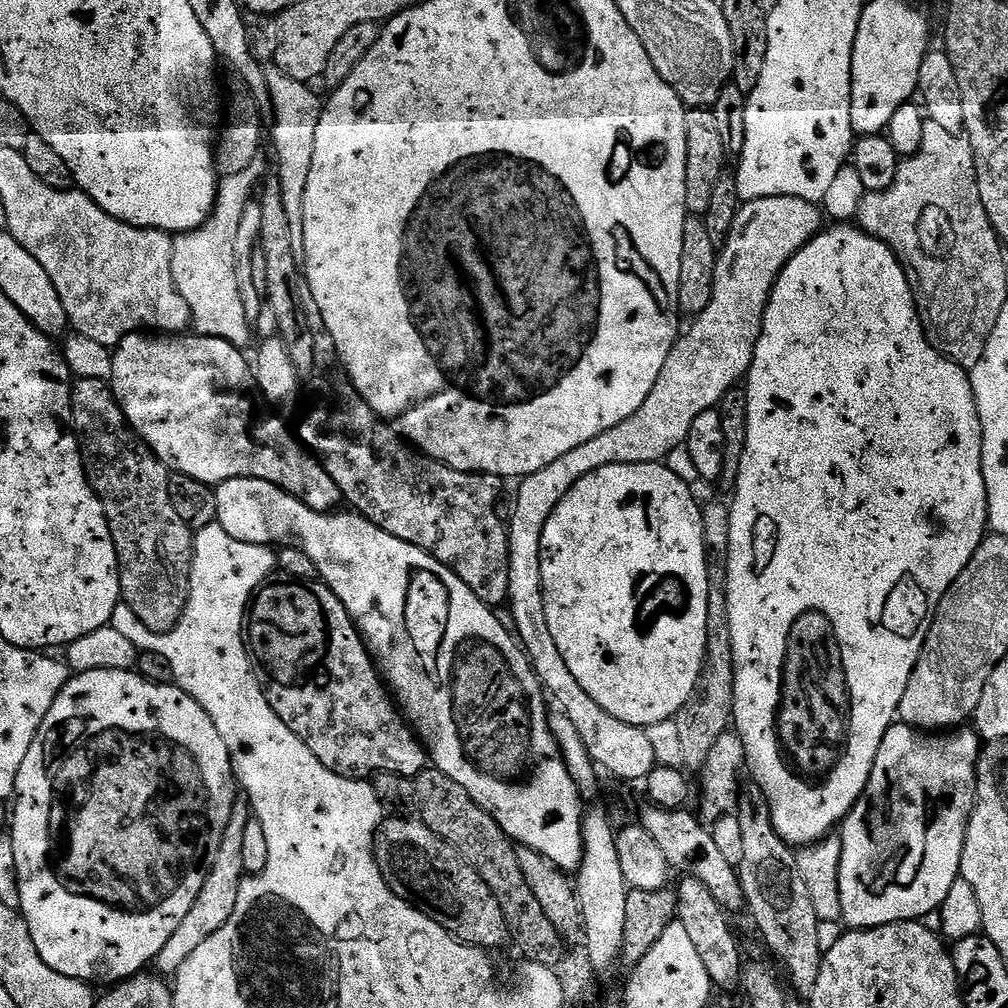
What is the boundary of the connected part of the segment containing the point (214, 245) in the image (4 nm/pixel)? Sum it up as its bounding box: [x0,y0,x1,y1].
[172,166,262,350]

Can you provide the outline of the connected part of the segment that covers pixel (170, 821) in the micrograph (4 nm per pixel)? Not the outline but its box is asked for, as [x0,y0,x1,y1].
[10,670,238,986]

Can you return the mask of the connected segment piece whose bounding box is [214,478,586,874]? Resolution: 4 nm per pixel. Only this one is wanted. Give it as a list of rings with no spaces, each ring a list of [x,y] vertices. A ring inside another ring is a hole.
[[[230,478],[226,482],[215,485],[214,491],[216,493],[216,523],[222,526],[222,530],[226,530],[226,534],[230,534],[230,538],[238,538],[238,542],[250,542],[251,544],[297,548],[302,550],[302,554],[306,554],[306,558],[310,558],[310,562],[314,562],[317,577],[339,598],[342,606],[346,606],[350,618],[359,628],[365,644],[368,645],[368,651],[372,653],[373,661],[401,713],[414,729],[417,737],[426,745],[431,763],[440,768],[442,774],[454,778],[454,782],[458,782],[458,786],[462,786],[462,790],[466,790],[466,794],[470,794],[470,798],[474,798],[474,802],[478,802],[478,806],[482,806],[482,810],[489,812],[498,822],[498,826],[502,826],[505,834],[517,845],[542,854],[542,858],[548,858],[550,862],[554,862],[554,866],[561,868],[564,872],[569,874],[579,872],[580,863],[584,857],[586,807],[584,808],[583,802],[580,801],[582,799],[580,788],[574,782],[574,778],[570,778],[570,770],[566,770],[554,734],[550,734],[548,725],[550,708],[549,705],[544,705],[544,700],[546,701],[544,687],[532,670],[527,652],[524,651],[519,639],[510,631],[509,625],[505,621],[504,625],[492,613],[495,611],[489,605],[482,603],[474,594],[474,590],[470,590],[470,586],[466,586],[466,582],[462,582],[462,578],[458,578],[458,574],[454,574],[449,568],[442,566],[442,562],[435,560],[430,553],[422,551],[413,544],[402,542],[402,538],[394,538],[394,534],[386,534],[386,530],[374,526],[365,516],[361,516],[355,511],[315,512],[298,498],[286,494],[286,490],[258,478]]]

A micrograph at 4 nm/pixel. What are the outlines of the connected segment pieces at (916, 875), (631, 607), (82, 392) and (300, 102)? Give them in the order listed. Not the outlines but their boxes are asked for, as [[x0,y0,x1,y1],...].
[[838,722,982,929],[542,462,707,729],[72,378,194,632],[265,66,322,266]]

